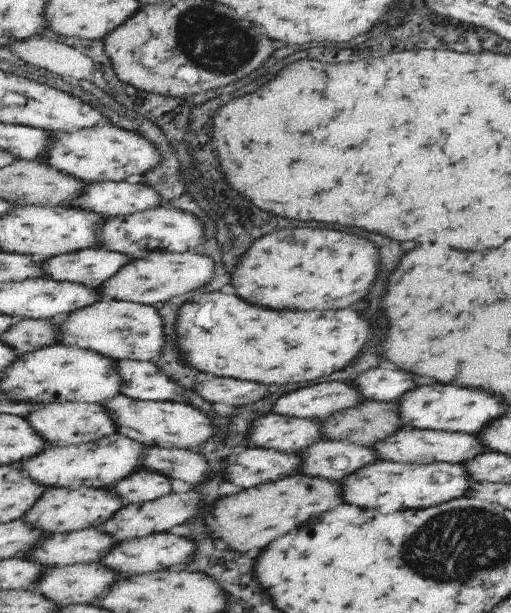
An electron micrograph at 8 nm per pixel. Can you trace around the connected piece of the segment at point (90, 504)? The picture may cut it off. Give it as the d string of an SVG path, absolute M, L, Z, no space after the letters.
M48 487L45 495L24 516L23 520L42 533L70 533L88 528L99 528L114 518L127 505L126 498L118 496L109 487L105 488L65 488Z

